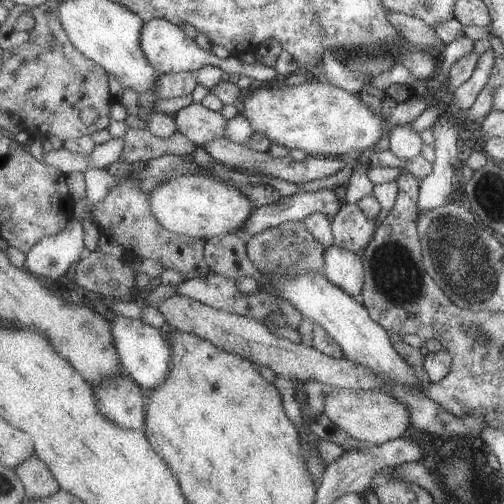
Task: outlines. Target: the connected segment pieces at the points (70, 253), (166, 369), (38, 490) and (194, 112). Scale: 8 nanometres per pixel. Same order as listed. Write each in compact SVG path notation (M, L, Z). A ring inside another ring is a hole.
M73 217L63 232L45 236L35 244L27 254L25 268L43 280L57 280L66 276L69 268L87 254L83 223Z
M117 315L111 320L111 330L113 330L115 348L117 348L125 372L137 384L140 384L146 393L159 388L170 375L171 364L173 364L171 362L173 348L169 344L169 338L162 333L162 329L153 328L140 319Z
M31 456L29 460L17 466L16 470L26 484L26 493L29 499L47 498L62 489L49 465L37 456Z
M191 103L175 116L178 130L194 142L195 147L205 146L215 139L226 137L227 118L218 111L209 110L203 104Z

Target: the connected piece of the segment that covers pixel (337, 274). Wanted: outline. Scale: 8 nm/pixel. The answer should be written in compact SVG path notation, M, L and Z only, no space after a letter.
M337 244L329 246L324 253L325 272L323 274L351 296L362 294L366 279L362 255Z

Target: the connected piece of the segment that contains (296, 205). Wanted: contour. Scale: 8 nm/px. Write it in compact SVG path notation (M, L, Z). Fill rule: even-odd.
M336 190L307 191L292 197L281 197L275 204L257 208L240 232L255 236L287 221L303 221L313 212L334 219L341 212L340 197L341 192Z

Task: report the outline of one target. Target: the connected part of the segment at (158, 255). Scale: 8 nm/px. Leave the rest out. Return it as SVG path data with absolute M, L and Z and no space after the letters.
M123 180L115 186L105 200L95 204L95 220L104 235L121 244L127 252L139 258L150 258L160 262L163 269L179 270L187 279L207 278L212 268L205 259L208 240L188 237L165 228L151 210L148 192L143 192L140 180Z

